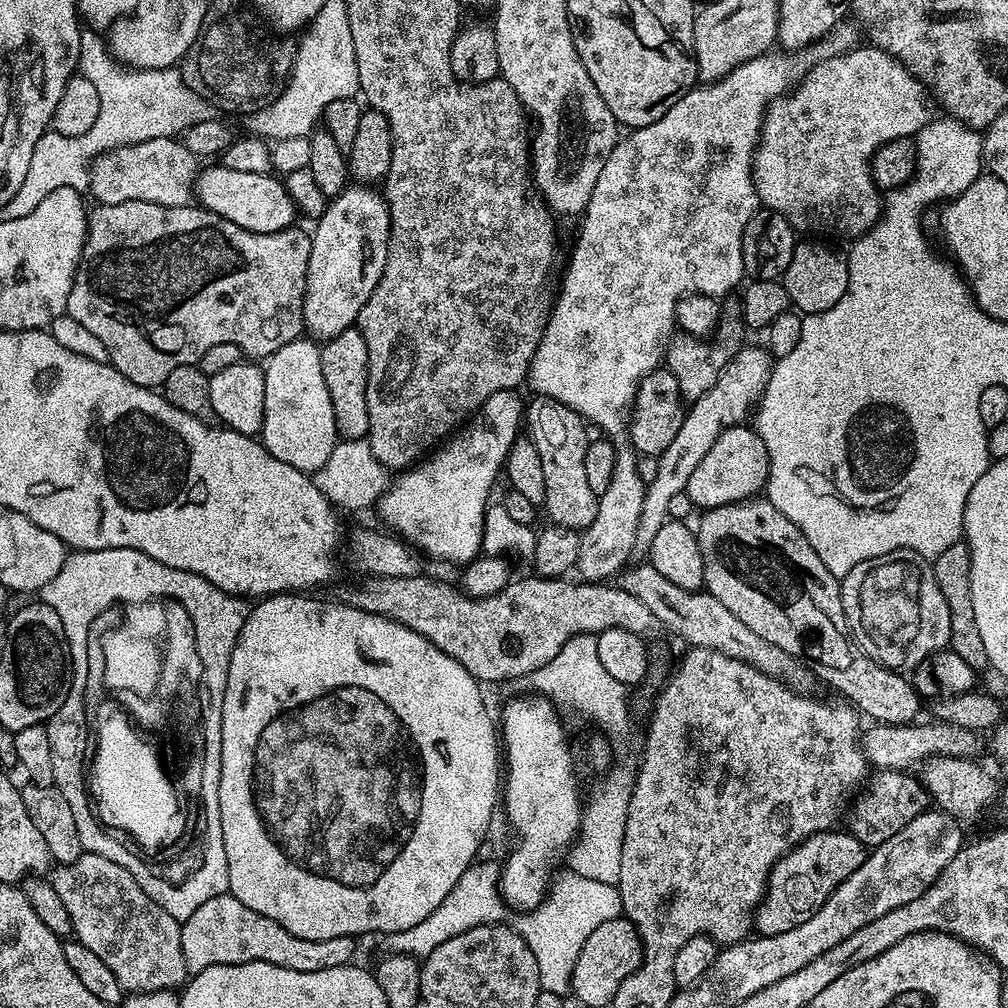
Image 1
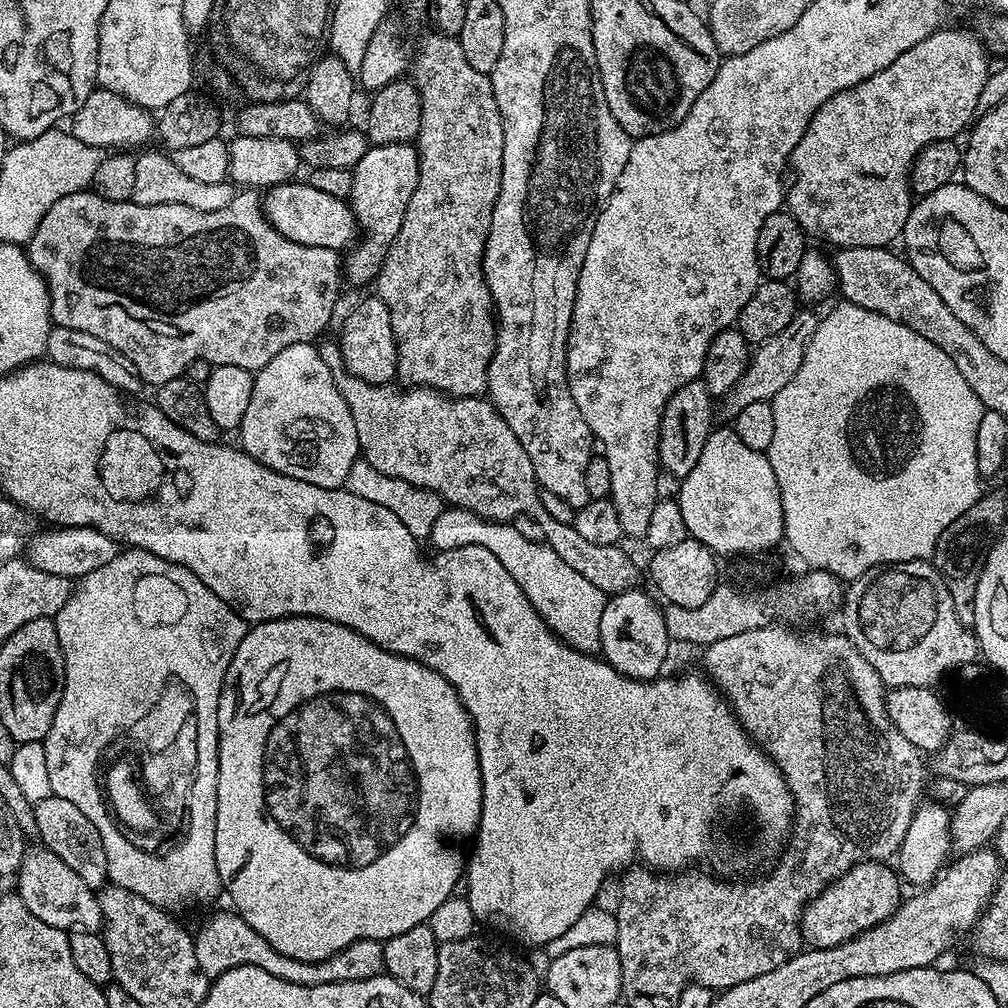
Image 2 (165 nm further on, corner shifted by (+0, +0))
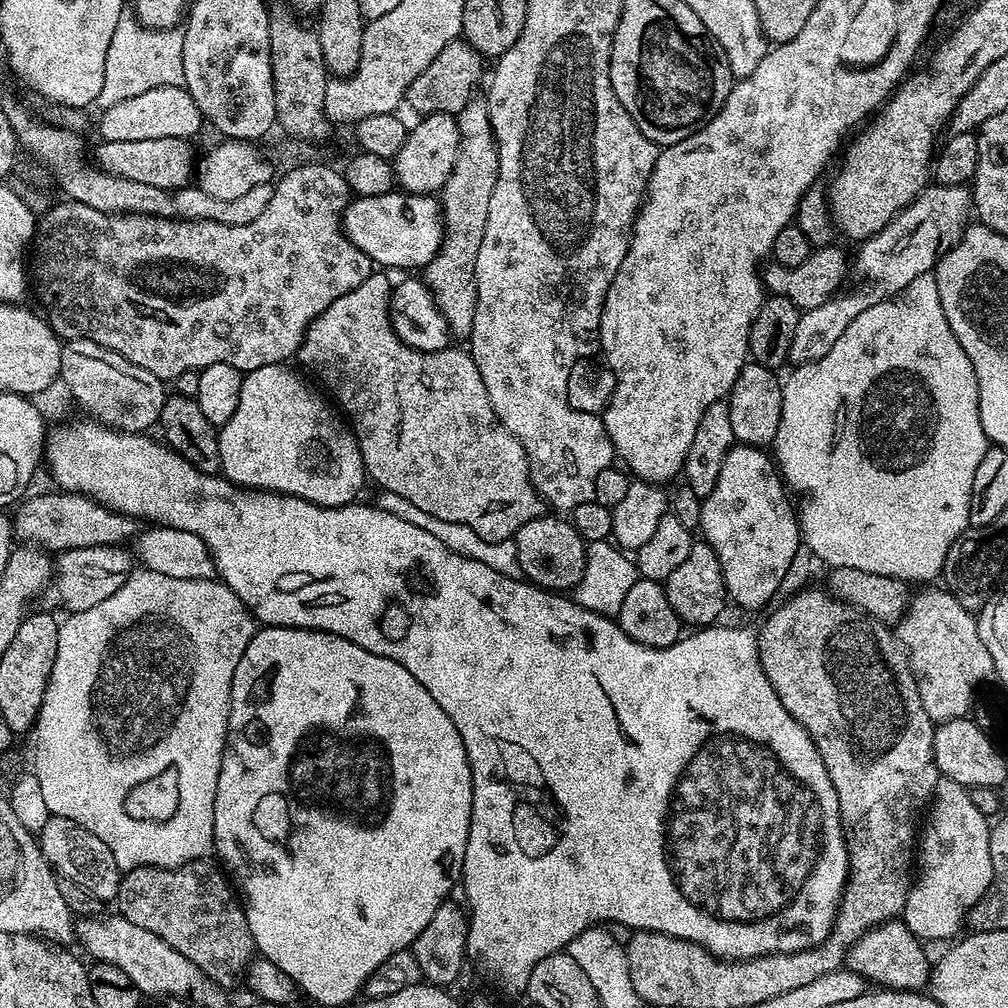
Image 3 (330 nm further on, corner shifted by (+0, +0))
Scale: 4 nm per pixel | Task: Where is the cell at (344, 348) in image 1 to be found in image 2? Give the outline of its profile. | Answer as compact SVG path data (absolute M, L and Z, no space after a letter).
M369 294L365 300L360 300L348 312L344 325L340 328L338 337L340 353L344 359L344 367L350 374L362 378L371 384L391 385L397 379L396 363L396 339L390 320L390 310L386 302L382 302L379 296Z

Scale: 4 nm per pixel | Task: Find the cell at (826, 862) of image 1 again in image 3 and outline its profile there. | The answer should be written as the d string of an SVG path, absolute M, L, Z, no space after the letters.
M893 918L868 929L848 946L847 967L884 990L920 990L930 980L930 959L919 936L904 925L903 919Z

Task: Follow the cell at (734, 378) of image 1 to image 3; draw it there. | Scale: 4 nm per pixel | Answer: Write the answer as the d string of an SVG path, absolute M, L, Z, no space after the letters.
M933 183L917 194L887 226L878 230L878 234L859 245L860 253L856 260L854 256L854 268L868 276L864 284L849 292L844 290L831 296L822 302L822 306L801 311L798 330L794 330L794 342L790 342L788 364L799 366L818 362L830 354L834 342L842 338L842 330L846 330L846 326L850 326L850 322L854 322L862 310L870 310L870 306L881 304L883 300L899 297L905 288L911 286L914 278L932 272L942 255L942 249L960 239L960 233L969 223L973 212L972 189L962 184L942 186Z

